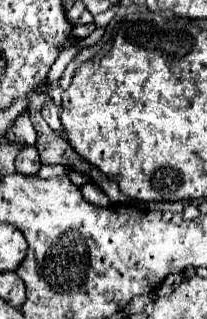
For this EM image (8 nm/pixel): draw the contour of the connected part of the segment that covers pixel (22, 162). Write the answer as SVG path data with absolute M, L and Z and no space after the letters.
M24 146L16 156L16 172L32 176L40 170L40 156L36 146Z

